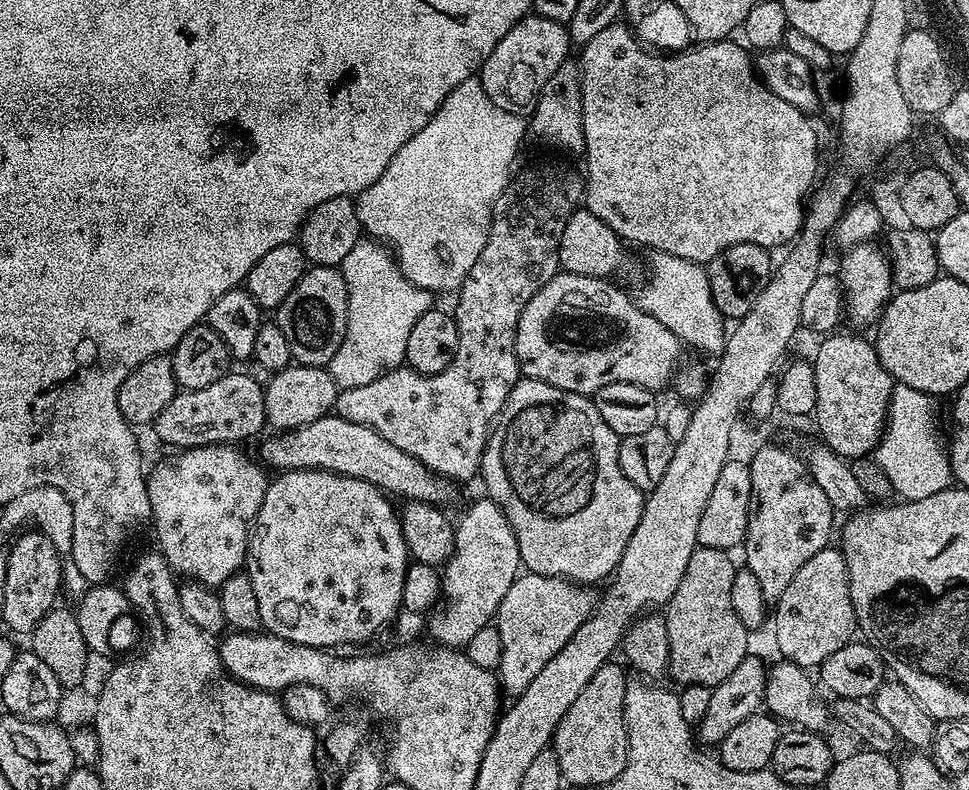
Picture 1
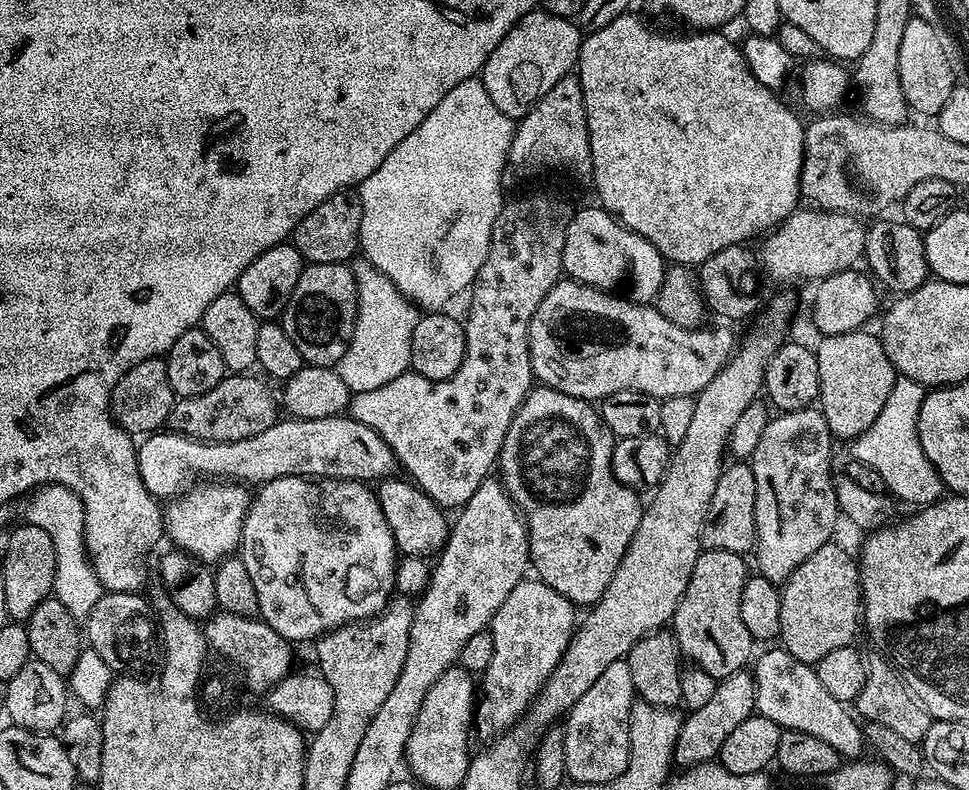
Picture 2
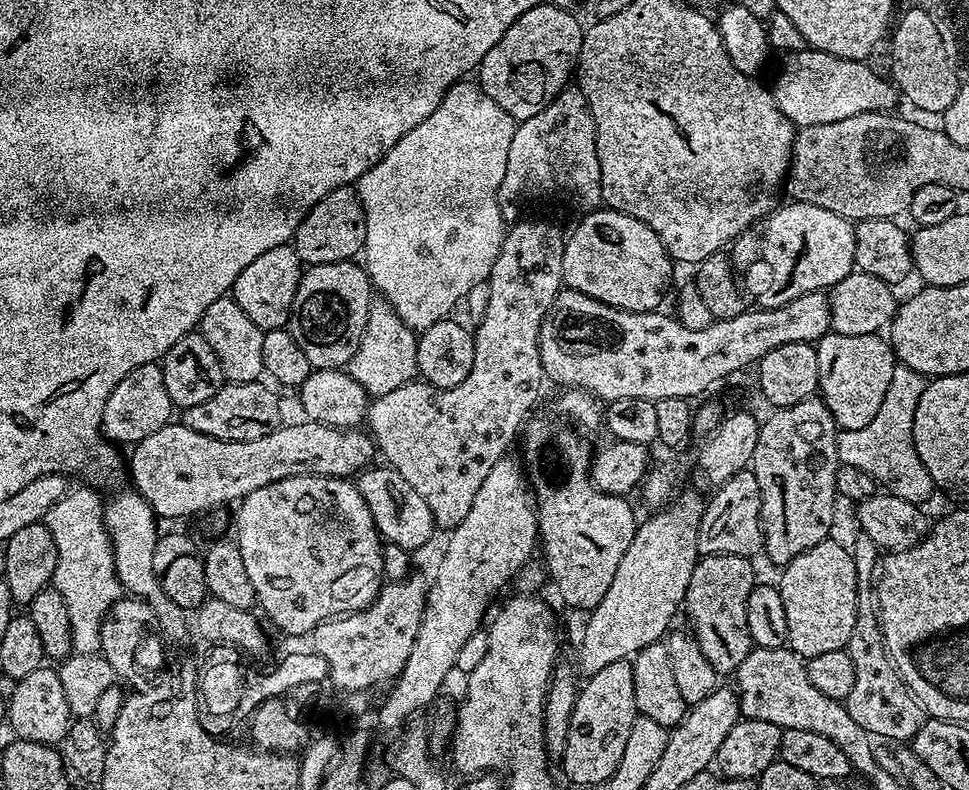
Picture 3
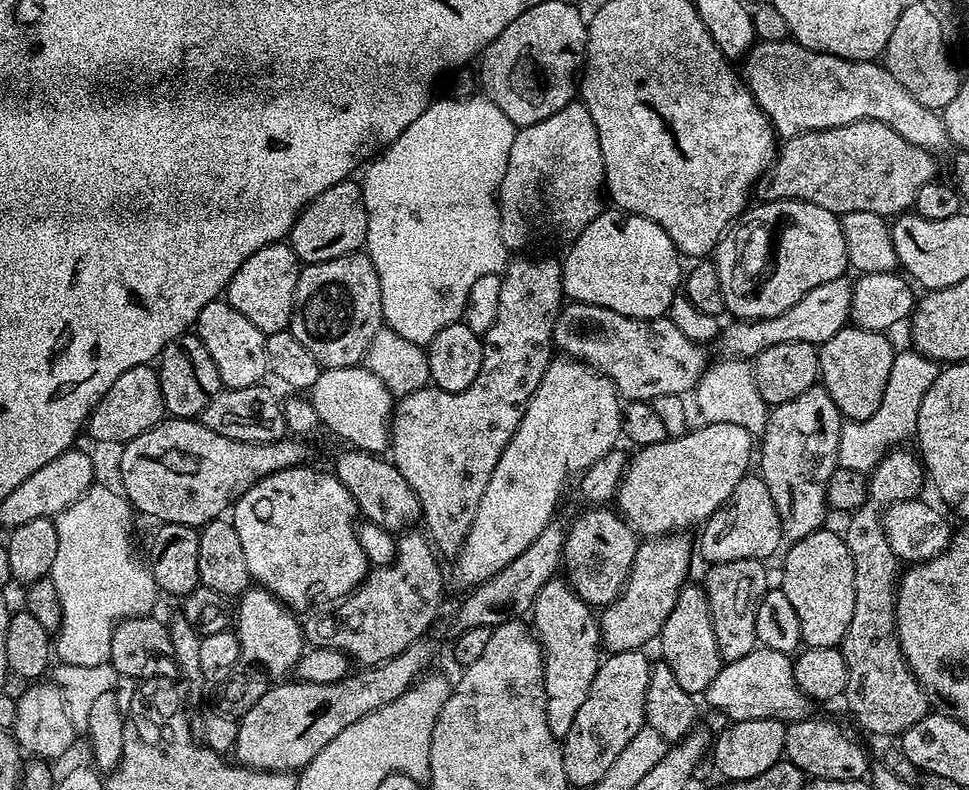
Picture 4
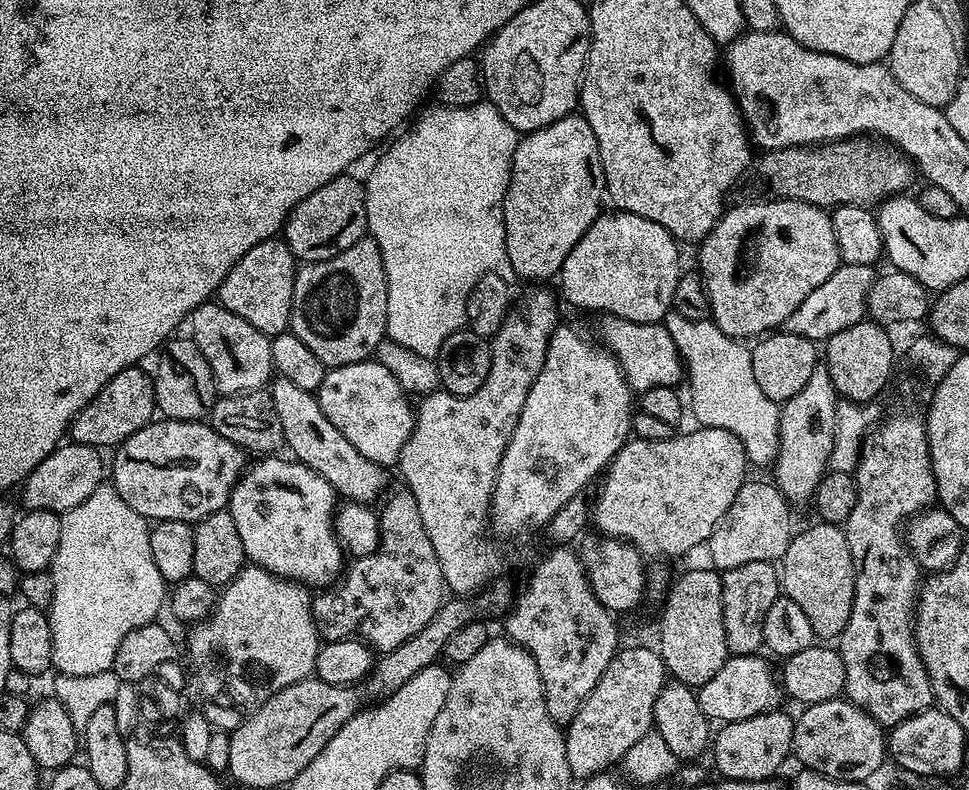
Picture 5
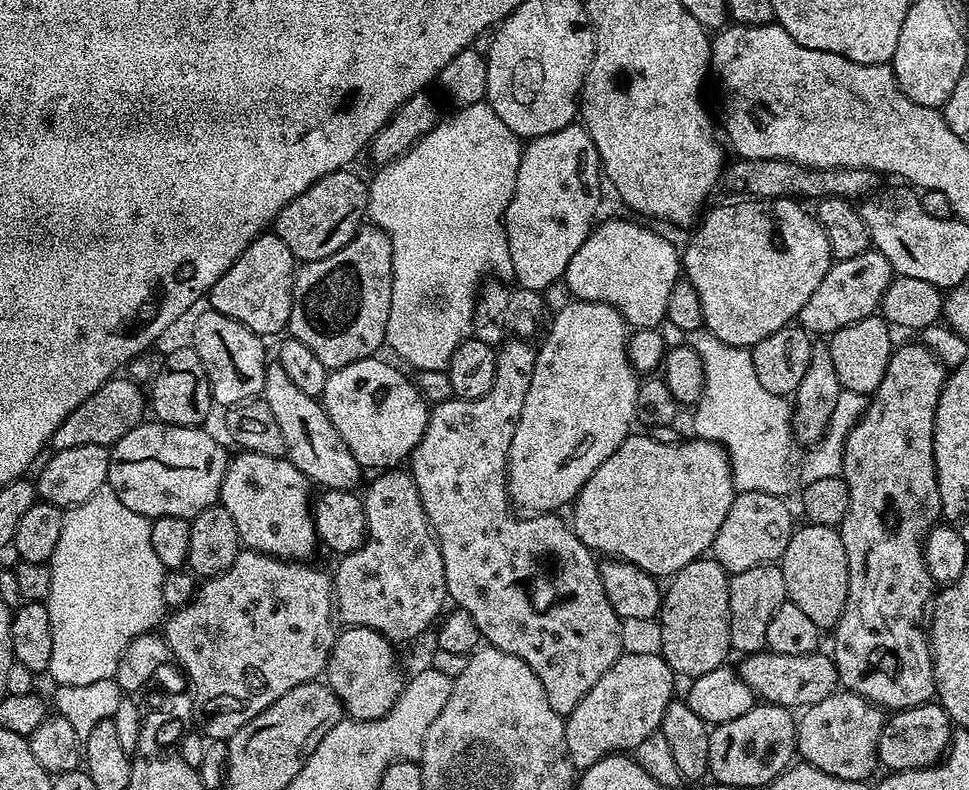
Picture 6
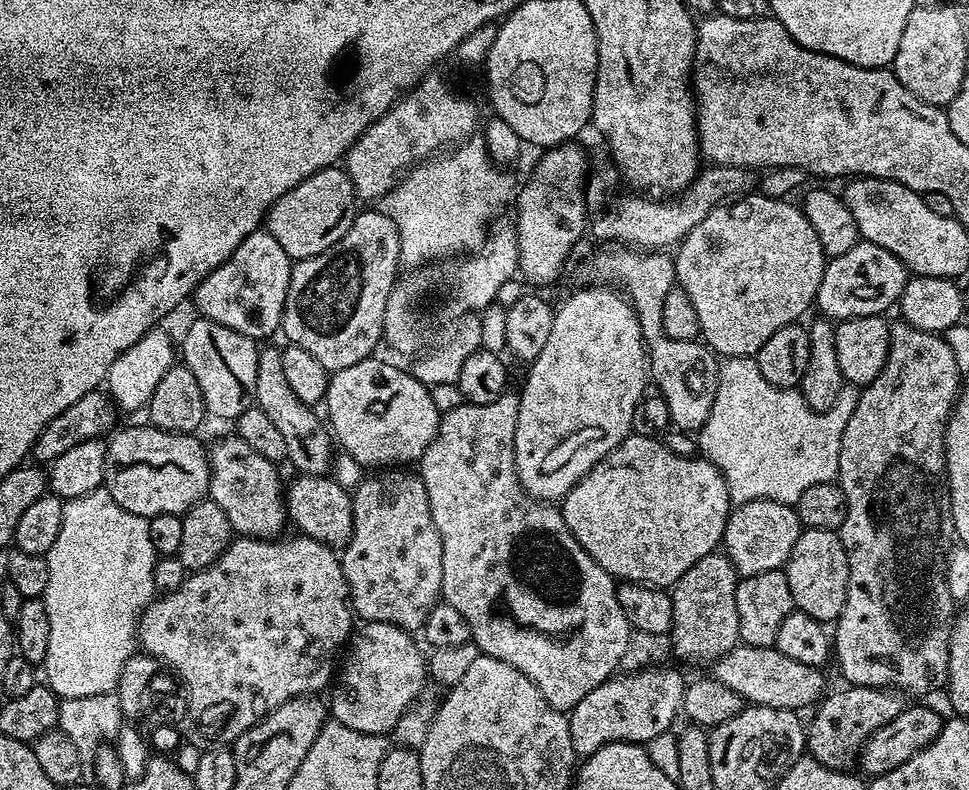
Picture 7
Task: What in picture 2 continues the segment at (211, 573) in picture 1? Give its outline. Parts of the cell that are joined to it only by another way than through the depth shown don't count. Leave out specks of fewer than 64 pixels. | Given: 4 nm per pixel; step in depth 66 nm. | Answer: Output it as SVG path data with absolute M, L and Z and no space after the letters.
M200 482L197 488L189 487L175 498L167 501L163 509L164 531L167 539L172 539L177 549L188 552L198 560L203 560L209 566L215 566L228 559L241 547L240 539L244 529L244 519L248 508L252 505L253 493L240 482Z

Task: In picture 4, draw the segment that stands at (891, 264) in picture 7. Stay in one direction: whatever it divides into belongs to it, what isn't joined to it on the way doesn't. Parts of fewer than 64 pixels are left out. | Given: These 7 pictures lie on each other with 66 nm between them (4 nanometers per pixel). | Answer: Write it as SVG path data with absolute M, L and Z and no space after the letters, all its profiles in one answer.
M843 275L834 278L834 282L814 286L814 290L810 290L810 294L802 294L802 298L798 298L798 302L794 306L790 306L790 310L786 310L769 320L736 320L729 328L727 325L722 332L724 348L728 351L725 353L735 354L740 358L754 358L758 354L762 354L762 350L766 350L770 346L778 346L778 342L810 342L817 346L825 344L827 340L834 338L834 334L838 334L838 330L846 327L852 315L853 281L848 279L847 275Z

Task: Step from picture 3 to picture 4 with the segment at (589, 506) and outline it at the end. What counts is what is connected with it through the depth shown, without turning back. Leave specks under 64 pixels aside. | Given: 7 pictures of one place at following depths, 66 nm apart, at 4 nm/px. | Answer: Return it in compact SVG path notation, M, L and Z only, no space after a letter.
M592 506L571 525L567 525L564 533L564 558L562 561L566 579L576 591L576 596L582 598L593 609L603 610L613 604L620 596L620 591L628 581L628 575L634 562L634 554L638 547L638 536L631 524L620 515L619 511L608 506Z

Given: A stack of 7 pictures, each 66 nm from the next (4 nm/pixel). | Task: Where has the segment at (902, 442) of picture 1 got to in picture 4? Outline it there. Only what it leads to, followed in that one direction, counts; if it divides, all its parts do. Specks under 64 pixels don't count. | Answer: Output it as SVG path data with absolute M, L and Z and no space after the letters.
M896 352L894 366L890 366L890 378L886 381L886 394L882 394L882 406L870 414L865 420L850 420L841 427L840 445L838 446L839 467L858 470L868 474L876 467L883 456L893 451L903 440L913 439L918 422L918 406L922 406L922 398L930 386L934 386L934 378L938 378L941 365L922 353Z

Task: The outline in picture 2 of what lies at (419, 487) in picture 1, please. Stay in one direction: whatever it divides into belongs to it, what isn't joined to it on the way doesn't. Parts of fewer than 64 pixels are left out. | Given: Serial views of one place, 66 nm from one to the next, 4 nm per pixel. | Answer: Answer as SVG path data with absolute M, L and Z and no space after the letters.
M341 414L338 416L331 416L330 418L314 418L313 420L297 420L295 418L280 418L274 426L270 426L270 430L262 430L262 434L254 434L254 438L246 438L245 440L239 440L238 442L226 442L225 444L209 444L202 440L192 440L188 436L183 436L177 432L171 430L161 430L159 432L151 433L147 437L148 440L145 444L139 445L136 461L138 462L138 470L142 474L142 482L146 486L146 490L150 490L150 494L157 498L166 498L169 496L179 495L180 492L185 491L189 485L188 475L200 476L196 478L202 478L204 474L208 474L210 478L217 478L220 480L235 480L243 482L248 486L259 486L262 484L269 484L274 482L278 478L286 478L287 476L307 476L309 478L319 478L322 480L359 480L361 482L379 482L385 478L393 475L392 471L397 471L398 465L396 462L396 455L390 450L390 446L386 446L384 439L375 432L370 426L366 426L362 422L353 420L351 415Z

